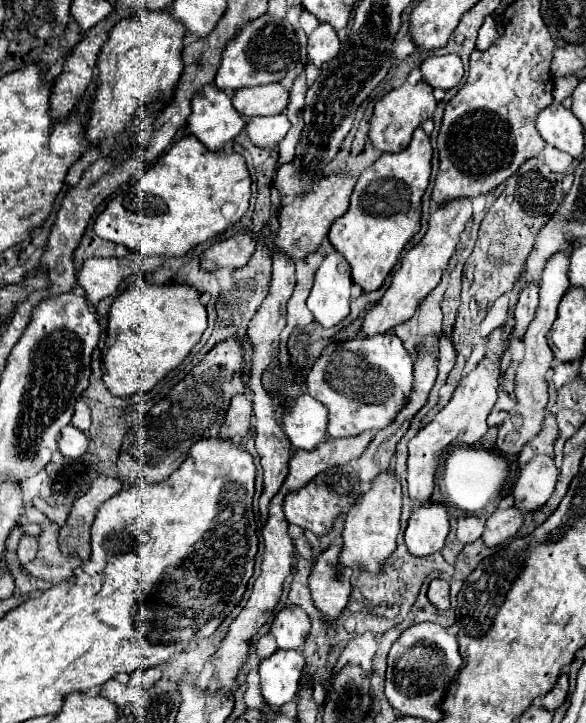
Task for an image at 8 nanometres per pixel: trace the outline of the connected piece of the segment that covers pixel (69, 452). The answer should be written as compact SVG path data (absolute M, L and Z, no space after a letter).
M72 424L64 426L60 430L60 440L58 440L58 450L62 452L62 456L66 458L80 458L88 448L88 438L84 436L84 432L80 432L78 428L74 428Z

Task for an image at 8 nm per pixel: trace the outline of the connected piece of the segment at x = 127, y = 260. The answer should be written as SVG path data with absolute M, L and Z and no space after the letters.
M128 250L124 258L90 258L76 274L76 284L84 290L88 304L96 306L102 298L116 292L118 284L134 272L150 272L162 264L158 256Z

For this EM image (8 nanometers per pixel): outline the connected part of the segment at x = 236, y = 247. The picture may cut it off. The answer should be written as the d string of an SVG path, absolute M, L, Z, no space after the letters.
M238 232L222 242L212 244L202 256L200 264L204 270L216 270L216 268L242 268L250 256L256 250L256 240L250 232Z

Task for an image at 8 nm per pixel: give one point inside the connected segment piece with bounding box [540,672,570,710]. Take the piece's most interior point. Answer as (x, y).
(556, 696)

